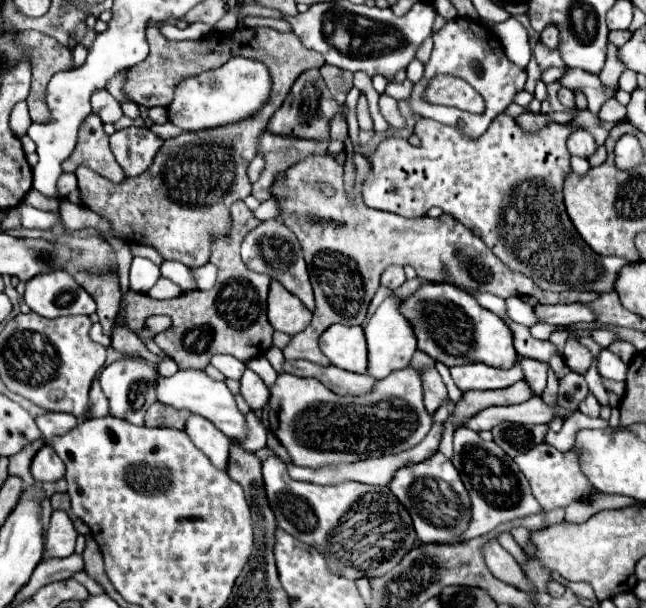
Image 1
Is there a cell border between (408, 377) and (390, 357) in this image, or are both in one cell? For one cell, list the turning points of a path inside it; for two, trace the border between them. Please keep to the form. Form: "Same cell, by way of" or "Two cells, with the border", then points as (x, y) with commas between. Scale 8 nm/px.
Two cells, with the border (379, 381), (395, 371), (411, 366)

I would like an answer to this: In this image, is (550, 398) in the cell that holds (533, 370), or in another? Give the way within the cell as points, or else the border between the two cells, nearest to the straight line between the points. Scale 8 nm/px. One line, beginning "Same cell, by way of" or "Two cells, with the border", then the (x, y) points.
Two cells, with the border (541, 397), (542, 392), (544, 392), (547, 386), (547, 371), (549, 367)

